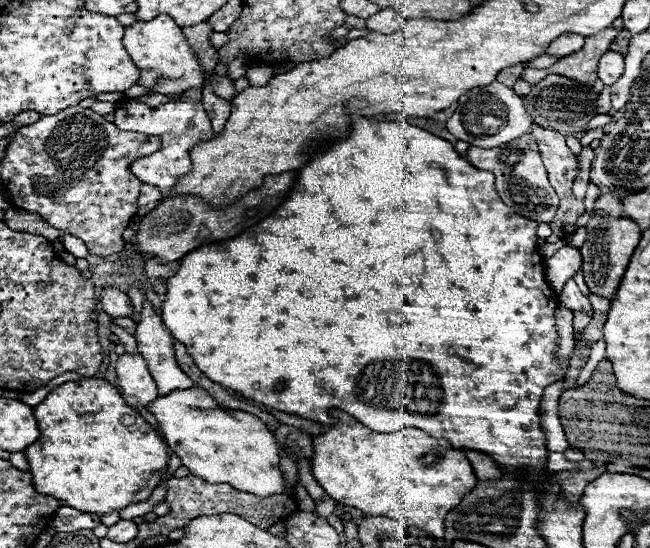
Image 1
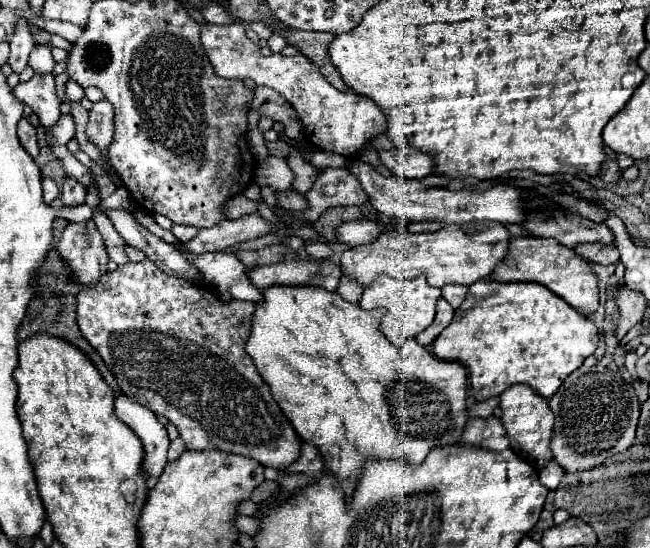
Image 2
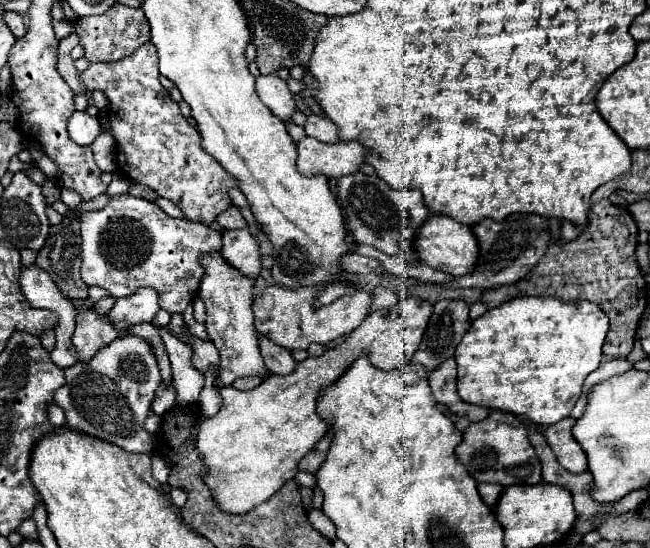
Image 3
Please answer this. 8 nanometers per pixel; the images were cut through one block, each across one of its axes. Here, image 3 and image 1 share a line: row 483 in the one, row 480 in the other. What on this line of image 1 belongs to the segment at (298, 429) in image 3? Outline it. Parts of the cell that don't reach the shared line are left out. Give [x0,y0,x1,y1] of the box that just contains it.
[148,386,292,496]

